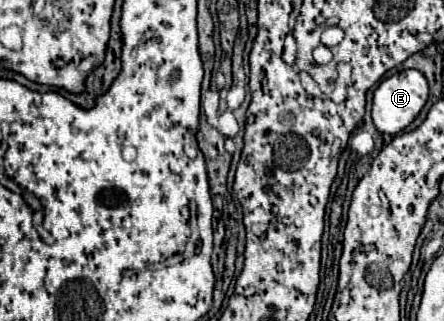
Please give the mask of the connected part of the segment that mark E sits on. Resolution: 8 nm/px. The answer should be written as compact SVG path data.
M402 70L378 84L372 100L372 122L382 134L398 134L402 132L424 108L428 100L428 82L418 70Z

